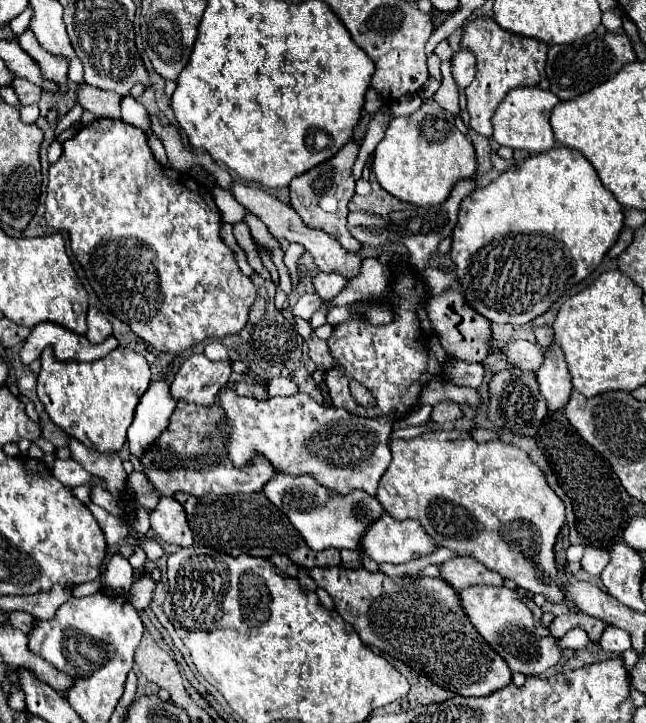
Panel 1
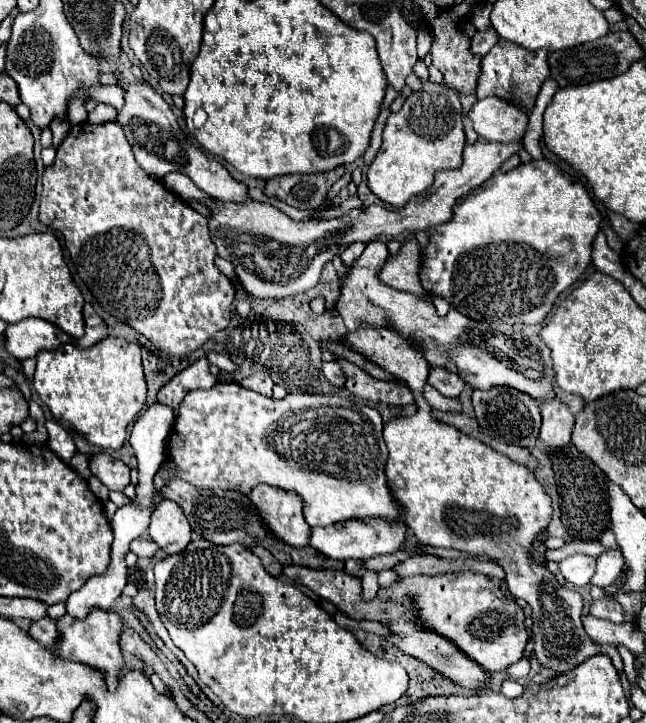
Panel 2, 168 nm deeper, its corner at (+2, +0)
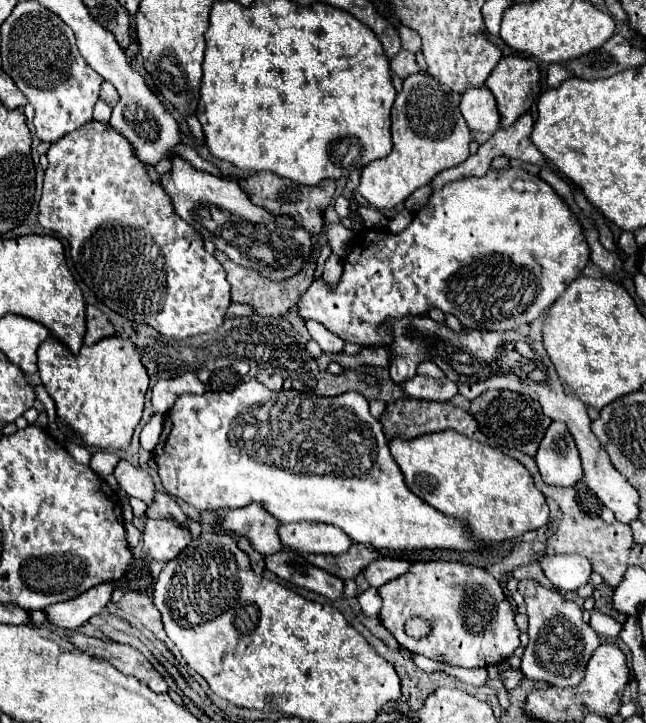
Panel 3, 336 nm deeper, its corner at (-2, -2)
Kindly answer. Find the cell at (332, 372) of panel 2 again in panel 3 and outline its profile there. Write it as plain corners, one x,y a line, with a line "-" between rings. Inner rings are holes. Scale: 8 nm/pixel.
414,376
412,380
406,380
402,388
412,398
438,400
438,402
448,402
458,392
456,384
450,382
448,378
436,380
436,378
426,378
426,376

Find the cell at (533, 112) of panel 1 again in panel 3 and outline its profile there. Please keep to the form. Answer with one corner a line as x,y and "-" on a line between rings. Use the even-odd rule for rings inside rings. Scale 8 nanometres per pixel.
472,86
462,92
460,112
472,132
496,132
500,116
496,110
496,100
486,86

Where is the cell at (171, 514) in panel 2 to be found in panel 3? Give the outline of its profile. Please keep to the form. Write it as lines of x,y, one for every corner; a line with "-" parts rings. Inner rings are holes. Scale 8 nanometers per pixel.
148,518
144,522
142,548
154,560
170,562
190,542
192,542
190,532
184,528
178,528
176,524
170,524
170,520
150,520

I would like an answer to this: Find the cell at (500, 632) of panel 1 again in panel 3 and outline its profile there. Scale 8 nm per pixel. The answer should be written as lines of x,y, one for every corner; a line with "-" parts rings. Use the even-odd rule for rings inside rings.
412,562
410,570
378,588
384,606
380,610
382,624
394,634
398,644
414,654
442,660
452,666
484,668
508,660
520,646
520,630
514,624
514,612
500,582
478,566
460,562
-
422,616
430,620
432,634
422,640
406,636
404,622

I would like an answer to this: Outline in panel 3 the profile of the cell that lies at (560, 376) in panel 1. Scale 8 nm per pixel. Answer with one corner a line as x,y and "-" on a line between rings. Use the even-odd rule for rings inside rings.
554,420
534,456
540,476
550,486
572,488
582,478
580,454
568,428

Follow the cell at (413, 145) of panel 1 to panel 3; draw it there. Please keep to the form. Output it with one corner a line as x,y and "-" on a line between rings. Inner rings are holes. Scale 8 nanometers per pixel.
410,74
404,78
402,82
402,92
396,94
396,102
392,106
392,140
394,140
394,148
388,156
368,164
362,172
360,172
360,186
358,192
376,208
394,208
398,204
402,204
416,188
430,184
430,180
452,166
462,164
470,152
468,152
468,144
472,140
470,136
470,128
466,126
466,122
462,120
462,114
458,112
458,100
460,94
446,88
444,84
440,84
438,80
434,80
430,74

